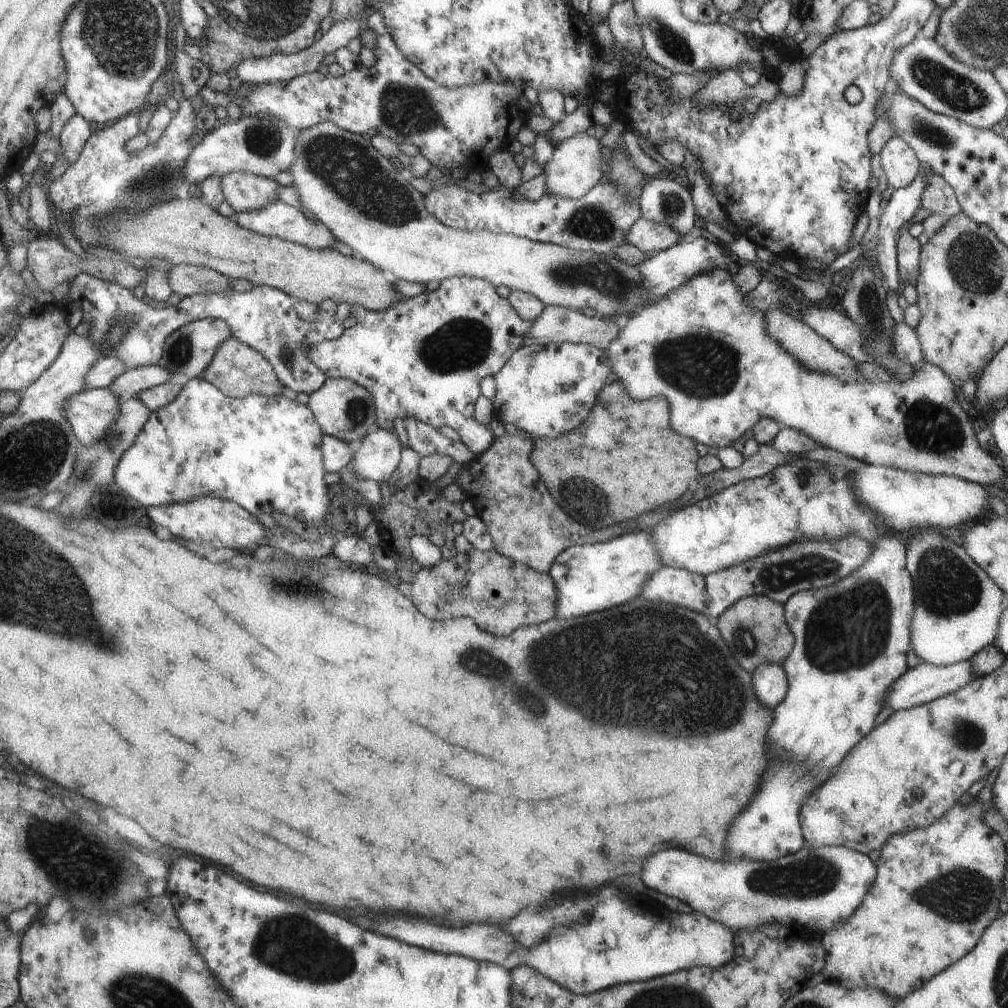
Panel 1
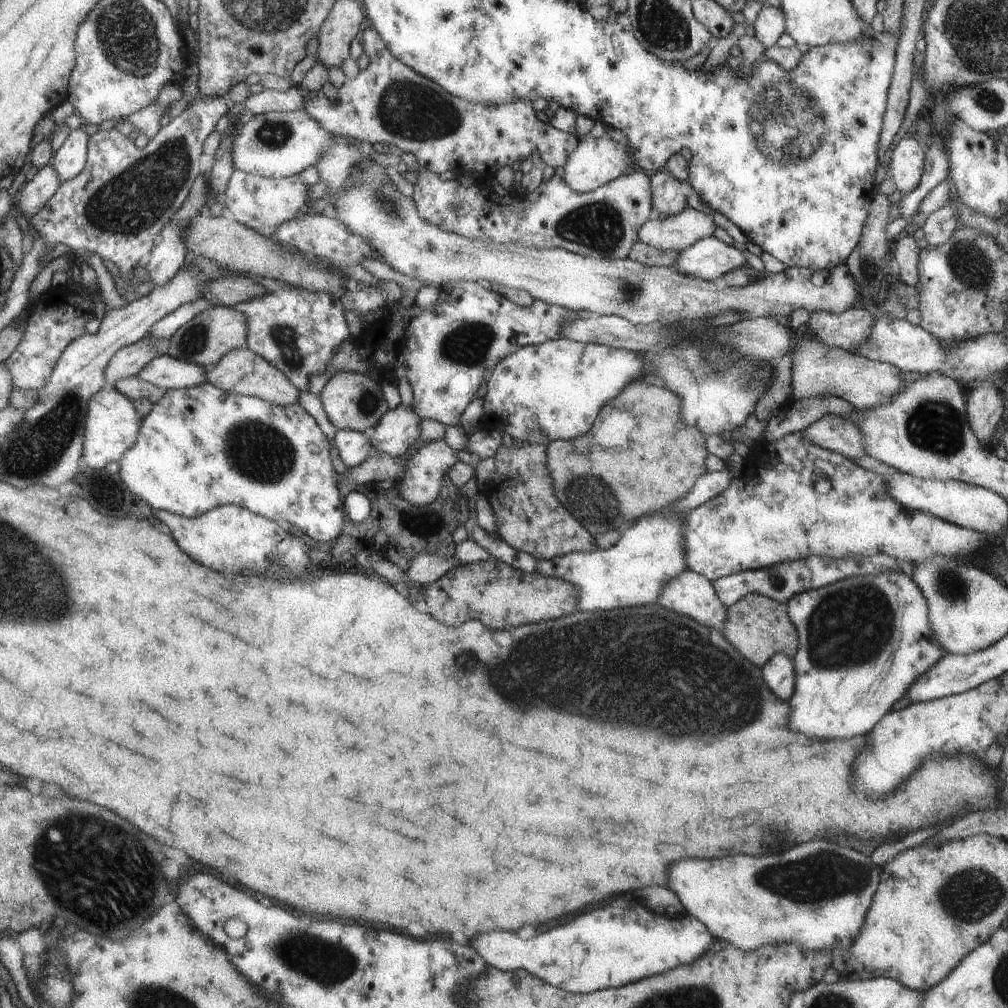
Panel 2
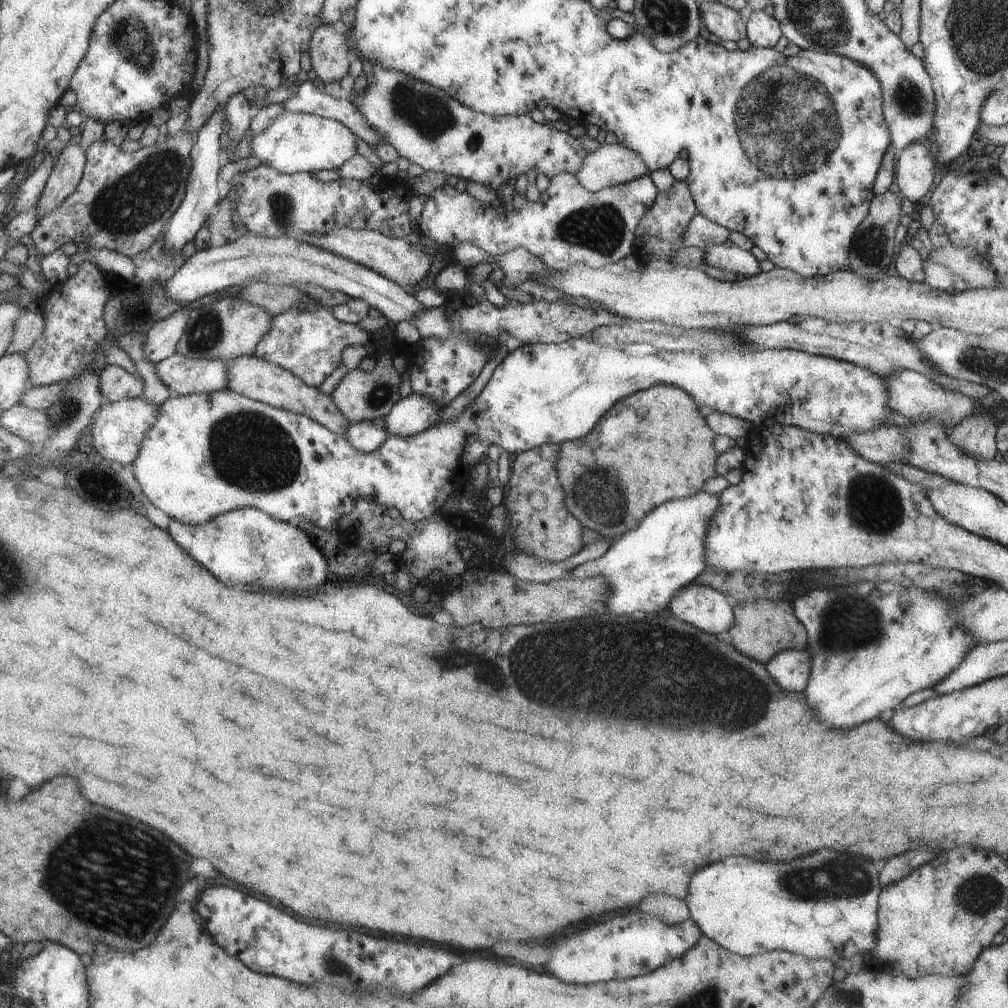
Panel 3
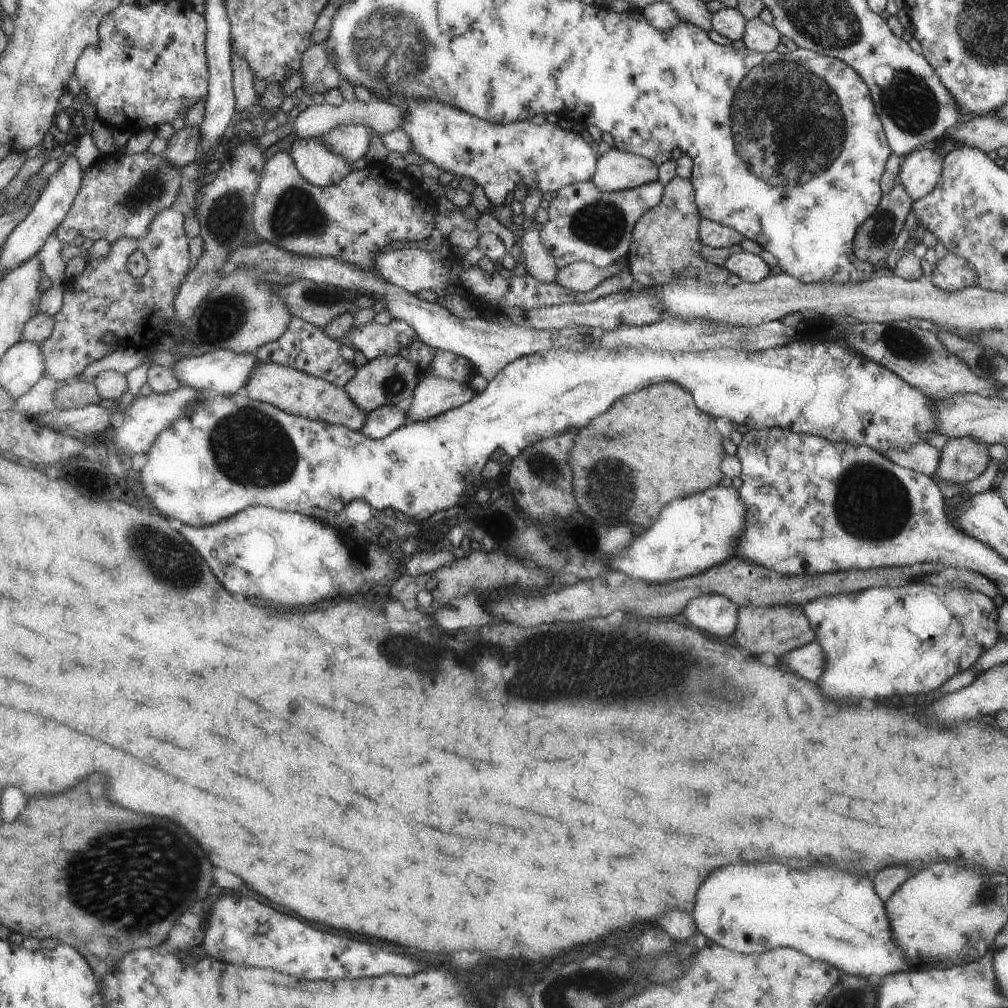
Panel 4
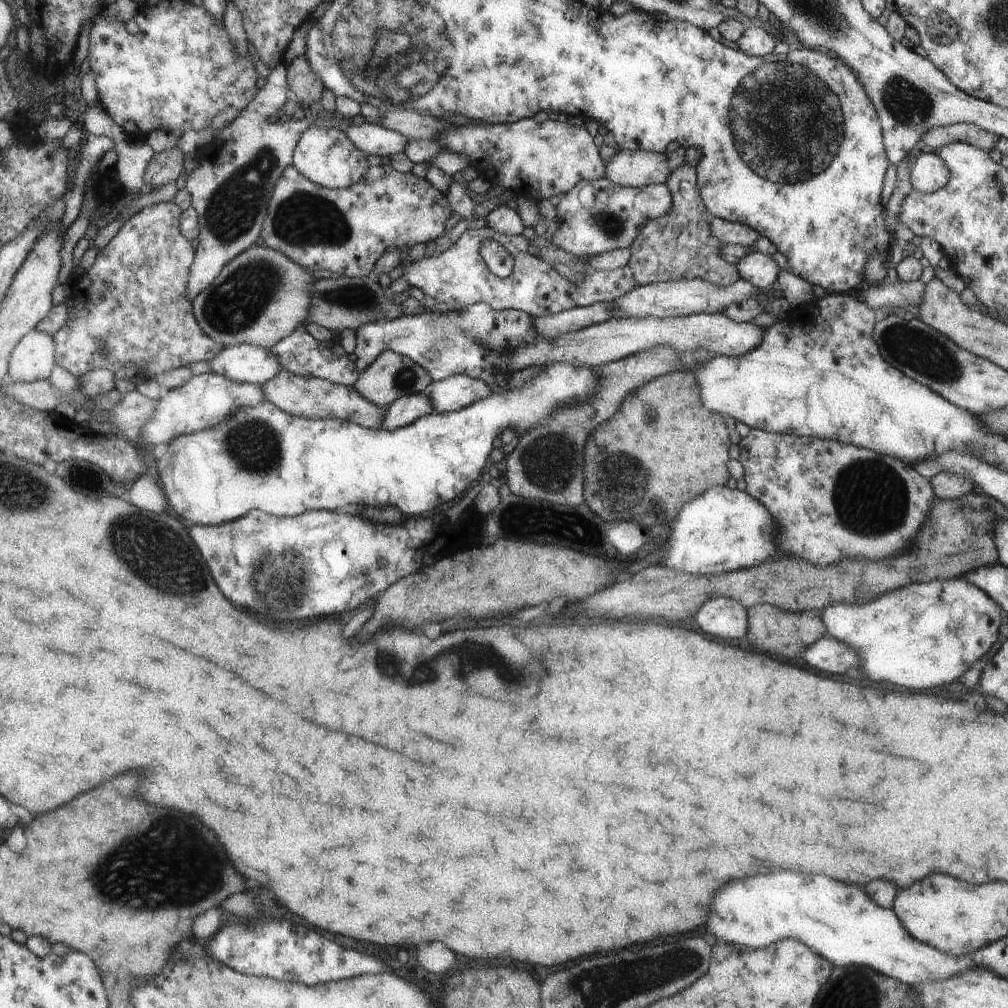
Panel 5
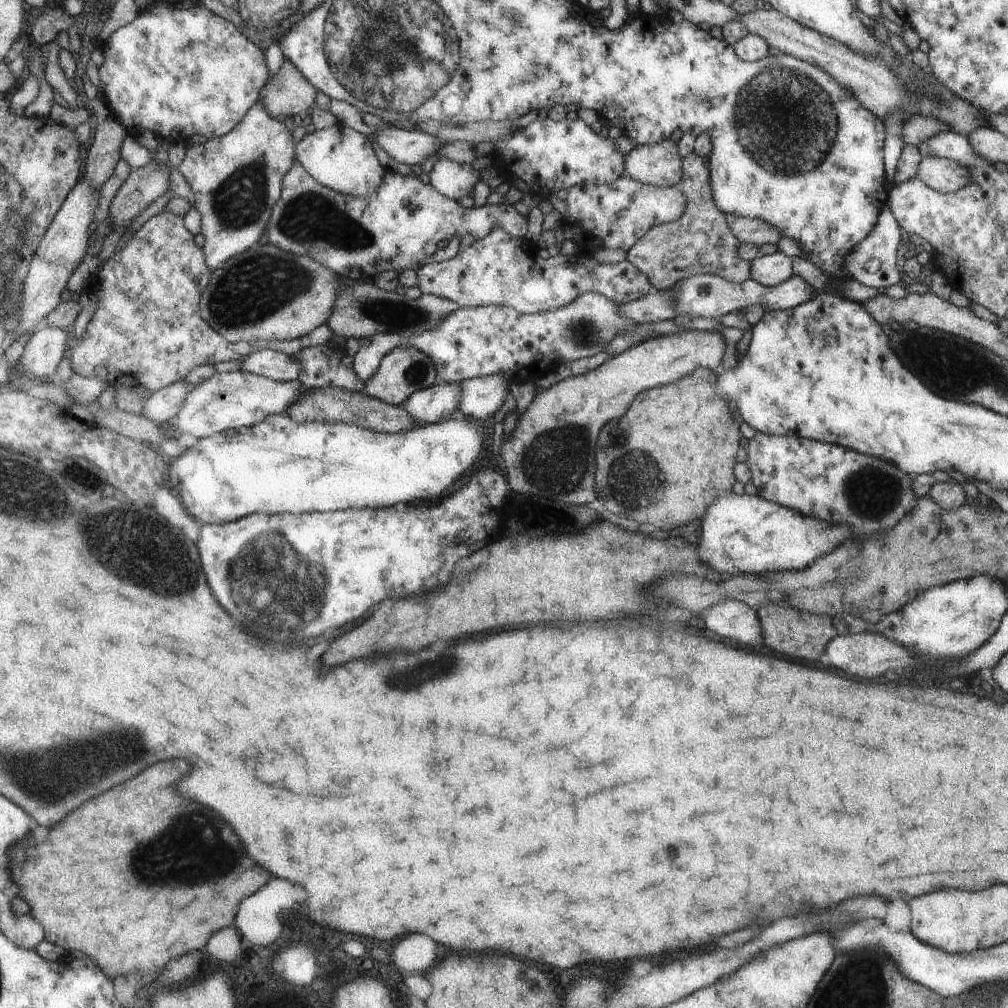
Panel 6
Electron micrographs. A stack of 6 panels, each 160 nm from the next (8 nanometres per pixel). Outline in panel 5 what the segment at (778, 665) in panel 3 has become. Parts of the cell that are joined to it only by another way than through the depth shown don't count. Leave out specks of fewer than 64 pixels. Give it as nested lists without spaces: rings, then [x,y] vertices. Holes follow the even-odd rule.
[[[826,635],[809,646],[801,658],[809,668],[825,674],[843,674],[860,662],[854,649]]]

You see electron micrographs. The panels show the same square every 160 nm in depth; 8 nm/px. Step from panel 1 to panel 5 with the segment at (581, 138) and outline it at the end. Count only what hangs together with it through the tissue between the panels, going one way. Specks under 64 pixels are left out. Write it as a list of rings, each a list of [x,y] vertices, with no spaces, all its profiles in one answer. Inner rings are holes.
[[[619,149],[607,162],[603,178],[617,186],[640,188],[665,183],[669,174],[668,158],[664,153]]]

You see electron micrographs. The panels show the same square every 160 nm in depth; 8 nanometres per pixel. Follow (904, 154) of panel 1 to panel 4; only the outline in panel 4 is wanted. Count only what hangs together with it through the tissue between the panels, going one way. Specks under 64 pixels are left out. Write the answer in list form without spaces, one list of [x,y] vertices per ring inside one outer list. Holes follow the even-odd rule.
[[[915,149],[904,156],[897,183],[913,202],[933,191],[940,180],[942,167],[943,160],[933,150]]]

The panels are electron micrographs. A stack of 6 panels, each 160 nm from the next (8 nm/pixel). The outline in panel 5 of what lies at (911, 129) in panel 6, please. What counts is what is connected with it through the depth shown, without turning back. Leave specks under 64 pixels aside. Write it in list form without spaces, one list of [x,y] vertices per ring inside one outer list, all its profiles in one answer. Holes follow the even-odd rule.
[[[954,123],[931,128],[924,133],[921,140],[929,148],[939,149],[940,147],[959,142],[989,152],[994,148],[995,142],[998,142],[998,138],[991,132],[982,130],[973,124]]]

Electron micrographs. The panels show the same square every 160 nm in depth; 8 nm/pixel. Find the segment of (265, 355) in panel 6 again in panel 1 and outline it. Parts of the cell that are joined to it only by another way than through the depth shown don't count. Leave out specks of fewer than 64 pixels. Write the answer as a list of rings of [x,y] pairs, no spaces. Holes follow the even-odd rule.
[[[161,361],[155,364],[143,365],[125,371],[111,386],[112,391],[119,397],[123,392],[137,396],[141,391],[150,389],[171,380],[176,370]]]

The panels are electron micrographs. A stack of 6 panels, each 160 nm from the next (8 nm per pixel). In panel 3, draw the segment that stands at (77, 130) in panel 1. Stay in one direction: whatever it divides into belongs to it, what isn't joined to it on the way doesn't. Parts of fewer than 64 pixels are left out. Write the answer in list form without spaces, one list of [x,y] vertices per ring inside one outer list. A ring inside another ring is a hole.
[[[70,143],[65,146],[38,202],[39,220],[58,209],[78,189],[87,161],[86,150],[81,146]]]

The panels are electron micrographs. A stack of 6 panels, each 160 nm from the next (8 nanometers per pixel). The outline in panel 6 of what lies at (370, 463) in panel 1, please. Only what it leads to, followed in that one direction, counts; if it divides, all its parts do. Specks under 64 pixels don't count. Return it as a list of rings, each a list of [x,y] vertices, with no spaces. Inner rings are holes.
[[[499,374],[461,380],[456,414],[491,420],[507,396],[509,382]]]

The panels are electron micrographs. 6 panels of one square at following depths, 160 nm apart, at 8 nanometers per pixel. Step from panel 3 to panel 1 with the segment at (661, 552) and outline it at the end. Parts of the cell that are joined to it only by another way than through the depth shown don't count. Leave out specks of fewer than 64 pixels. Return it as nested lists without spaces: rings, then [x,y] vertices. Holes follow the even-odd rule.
[[[645,529],[625,532],[602,543],[573,545],[556,556],[548,570],[557,588],[554,618],[599,612],[635,598],[645,582],[663,567],[656,542]]]

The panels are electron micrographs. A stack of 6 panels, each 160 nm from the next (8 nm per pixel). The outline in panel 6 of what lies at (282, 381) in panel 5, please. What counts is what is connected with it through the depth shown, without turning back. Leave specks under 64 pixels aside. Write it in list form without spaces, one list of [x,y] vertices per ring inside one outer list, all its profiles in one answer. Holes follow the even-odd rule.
[[[317,387],[309,389],[295,403],[288,407],[285,414],[298,423],[319,421],[320,423],[345,423],[369,429],[375,432],[395,433],[411,430],[417,425],[402,405],[385,404],[384,401],[375,400],[362,391],[351,392],[337,387]]]

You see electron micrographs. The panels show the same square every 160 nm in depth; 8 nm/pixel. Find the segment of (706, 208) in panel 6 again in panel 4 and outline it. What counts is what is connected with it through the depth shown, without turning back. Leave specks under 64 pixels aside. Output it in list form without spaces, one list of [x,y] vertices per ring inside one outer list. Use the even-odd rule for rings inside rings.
[[[675,176],[664,185],[664,195],[656,207],[649,208],[639,219],[633,242],[625,257],[629,273],[636,286],[665,284],[673,278],[695,278],[710,284],[730,282],[732,275],[723,265],[713,265],[699,256],[700,212],[695,204],[695,193],[689,179]]]

